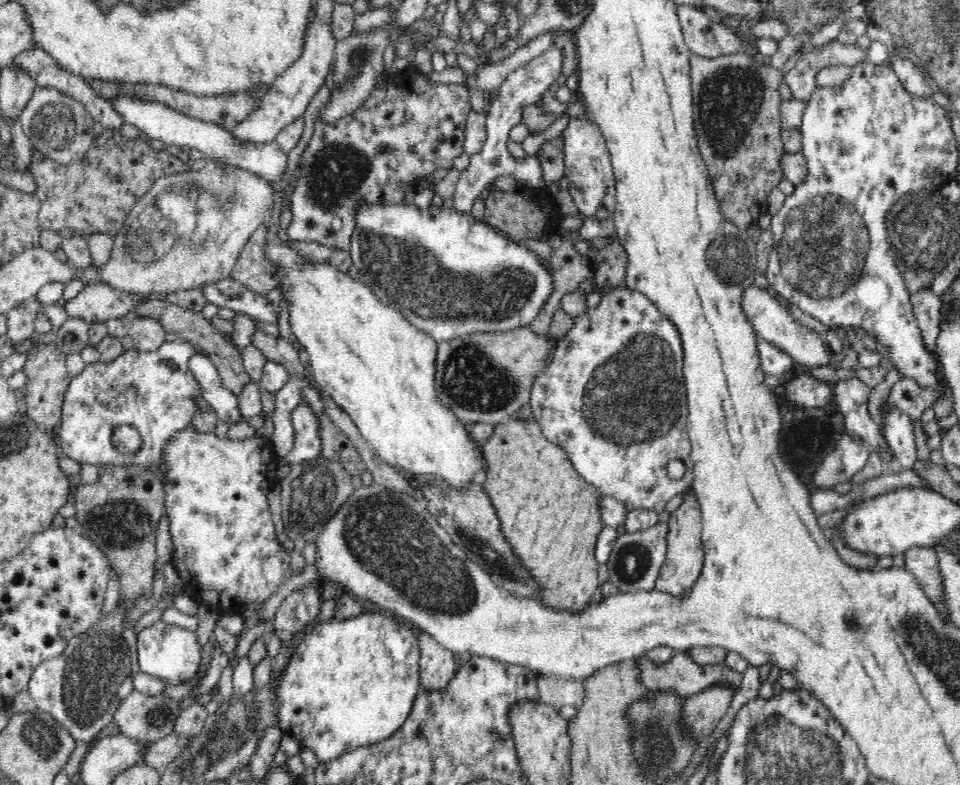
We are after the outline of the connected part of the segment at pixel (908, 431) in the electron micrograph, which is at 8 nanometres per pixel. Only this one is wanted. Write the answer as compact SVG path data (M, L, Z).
M892 408L882 416L884 421L883 435L892 451L894 460L900 463L902 470L912 469L917 462L917 445L914 422L908 414Z

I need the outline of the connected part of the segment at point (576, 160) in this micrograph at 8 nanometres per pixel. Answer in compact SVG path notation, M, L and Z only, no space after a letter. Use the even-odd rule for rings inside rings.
M589 118L570 122L562 136L564 151L564 176L569 180L572 199L580 214L597 219L612 219L616 208L615 176L610 151L599 126Z

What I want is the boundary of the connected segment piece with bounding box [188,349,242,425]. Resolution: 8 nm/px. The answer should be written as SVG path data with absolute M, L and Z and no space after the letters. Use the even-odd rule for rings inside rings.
M197 349L196 354L190 356L188 366L202 389L202 397L216 411L219 422L226 425L241 422L237 396L223 386L219 372L209 357Z

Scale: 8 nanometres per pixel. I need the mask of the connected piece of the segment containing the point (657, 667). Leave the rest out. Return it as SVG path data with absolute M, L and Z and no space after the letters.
M676 652L672 659L662 664L650 661L646 658L646 655L634 659L637 659L643 686L652 691L676 691L678 696L688 698L690 695L698 694L714 685L728 685L728 687L734 689L734 692L737 692L742 683L742 675L726 666L726 664L717 662L715 665L700 665L692 661L688 652Z

